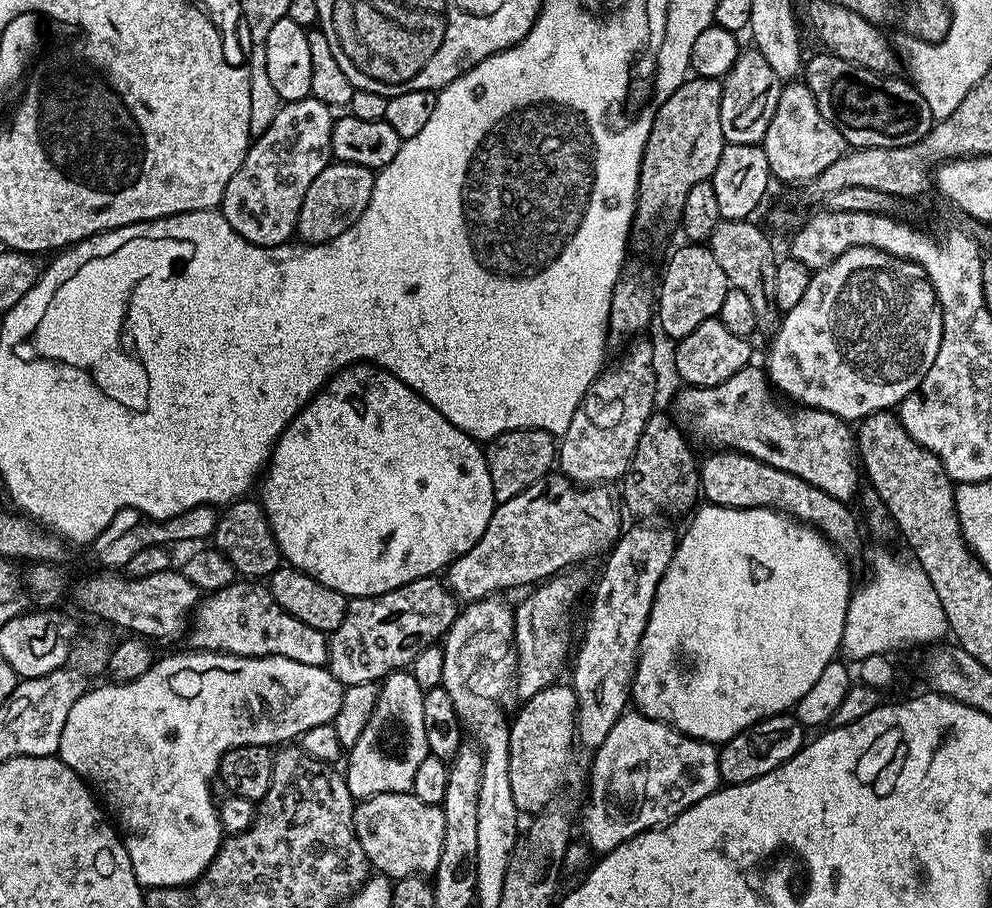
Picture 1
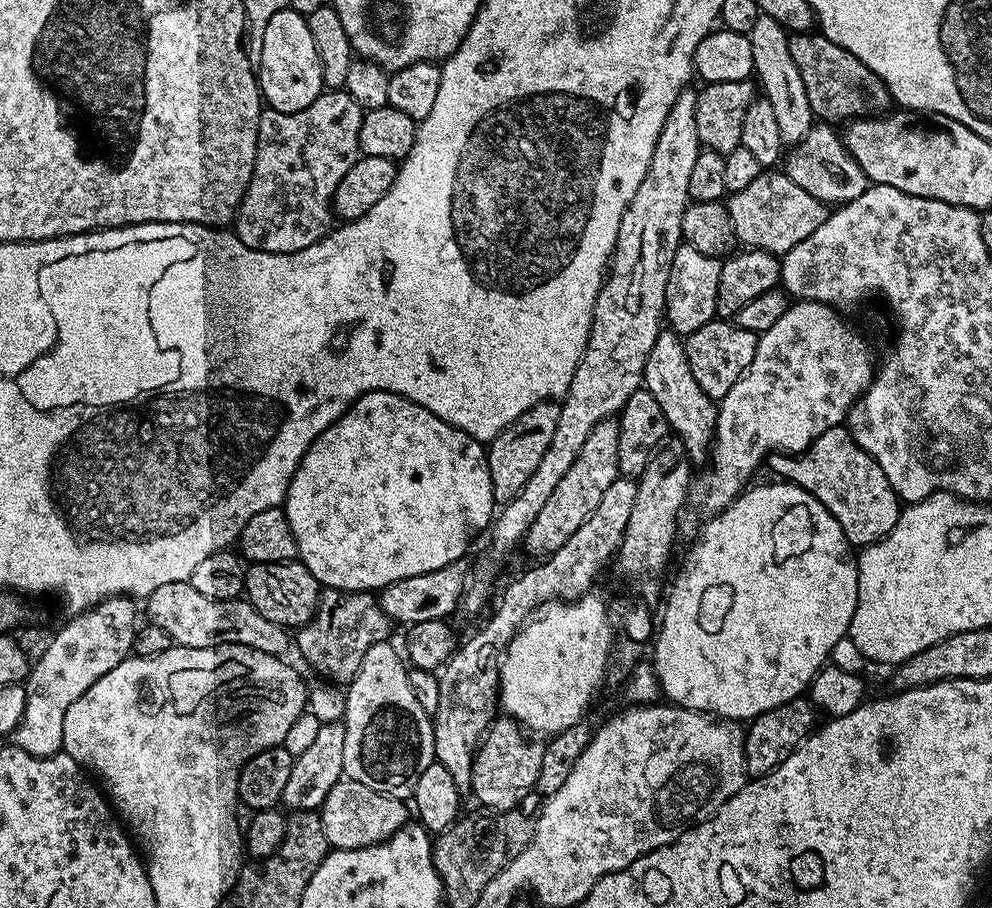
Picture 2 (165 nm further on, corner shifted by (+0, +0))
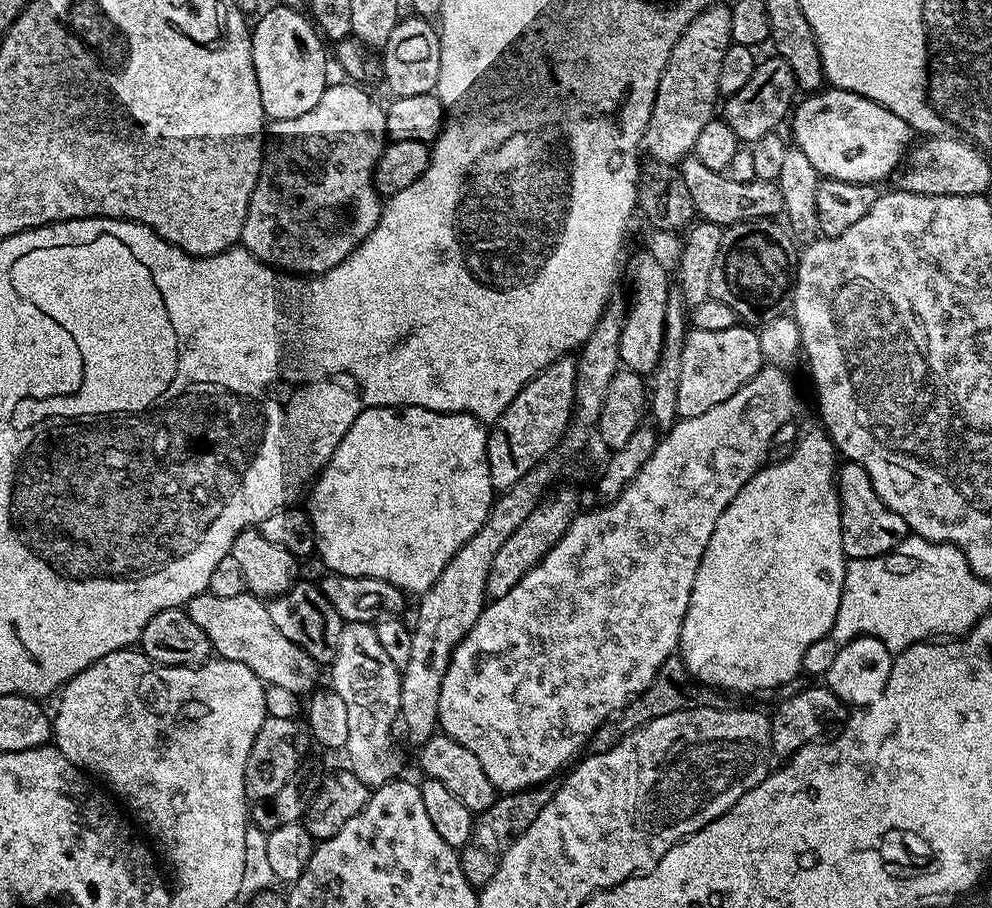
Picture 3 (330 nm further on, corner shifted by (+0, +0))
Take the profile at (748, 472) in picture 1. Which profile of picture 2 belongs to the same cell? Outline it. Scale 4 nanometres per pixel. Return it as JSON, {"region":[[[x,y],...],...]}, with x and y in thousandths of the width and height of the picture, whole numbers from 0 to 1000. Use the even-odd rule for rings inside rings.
{"region":[[[667,363],[663,368],[659,385],[655,385],[651,394],[648,426],[652,427],[655,434],[659,434],[659,438],[663,438],[663,447],[667,447],[667,456],[671,456],[674,472],[689,486],[699,512],[709,512],[715,506],[722,478],[724,445],[714,437],[708,425],[704,425],[692,394],[690,374],[680,366]]]}

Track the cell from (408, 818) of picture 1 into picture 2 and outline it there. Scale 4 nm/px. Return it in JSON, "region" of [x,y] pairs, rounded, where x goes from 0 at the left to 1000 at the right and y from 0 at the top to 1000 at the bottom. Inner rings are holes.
{"region":[[[350,857],[343,858],[335,867],[321,893],[325,914],[329,914],[329,923],[336,935],[368,934],[374,930],[386,930],[413,903],[413,890],[408,882],[378,872],[373,870],[373,866],[365,866],[365,861]]]}

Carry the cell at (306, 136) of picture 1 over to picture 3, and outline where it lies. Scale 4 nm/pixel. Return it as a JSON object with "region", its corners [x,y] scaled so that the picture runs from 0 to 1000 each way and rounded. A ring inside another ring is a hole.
{"region":[[[358,90],[346,91],[332,91],[331,96],[327,98],[325,108],[321,108],[321,117],[317,117],[317,121],[308,121],[308,126],[300,126],[300,130],[275,132],[269,138],[268,149],[266,151],[266,177],[262,184],[260,200],[254,210],[250,235],[246,241],[246,252],[242,259],[245,273],[253,282],[259,282],[265,291],[283,296],[291,302],[301,302],[307,306],[321,304],[324,300],[333,297],[345,290],[379,252],[379,247],[383,243],[385,232],[385,217],[377,206],[377,191],[379,188],[379,180],[383,176],[385,169],[387,169],[387,160],[391,150],[387,119],[385,115],[382,115],[371,102],[374,100],[370,96]]]}

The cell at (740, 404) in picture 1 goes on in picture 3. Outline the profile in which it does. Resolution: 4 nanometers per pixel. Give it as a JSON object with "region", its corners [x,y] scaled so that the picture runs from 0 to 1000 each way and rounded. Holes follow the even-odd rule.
{"region":[[[858,509],[848,510],[843,522],[843,540],[847,543],[849,606],[855,617],[892,612],[916,589],[913,575],[905,570],[905,566],[901,566],[901,562],[897,562],[889,548],[885,548],[885,540],[881,540],[881,531],[877,531],[877,522],[873,522],[869,513]]]}

